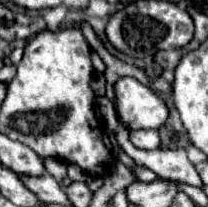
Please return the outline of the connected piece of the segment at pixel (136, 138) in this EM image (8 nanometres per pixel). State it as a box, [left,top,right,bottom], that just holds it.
[130,130,160,150]

